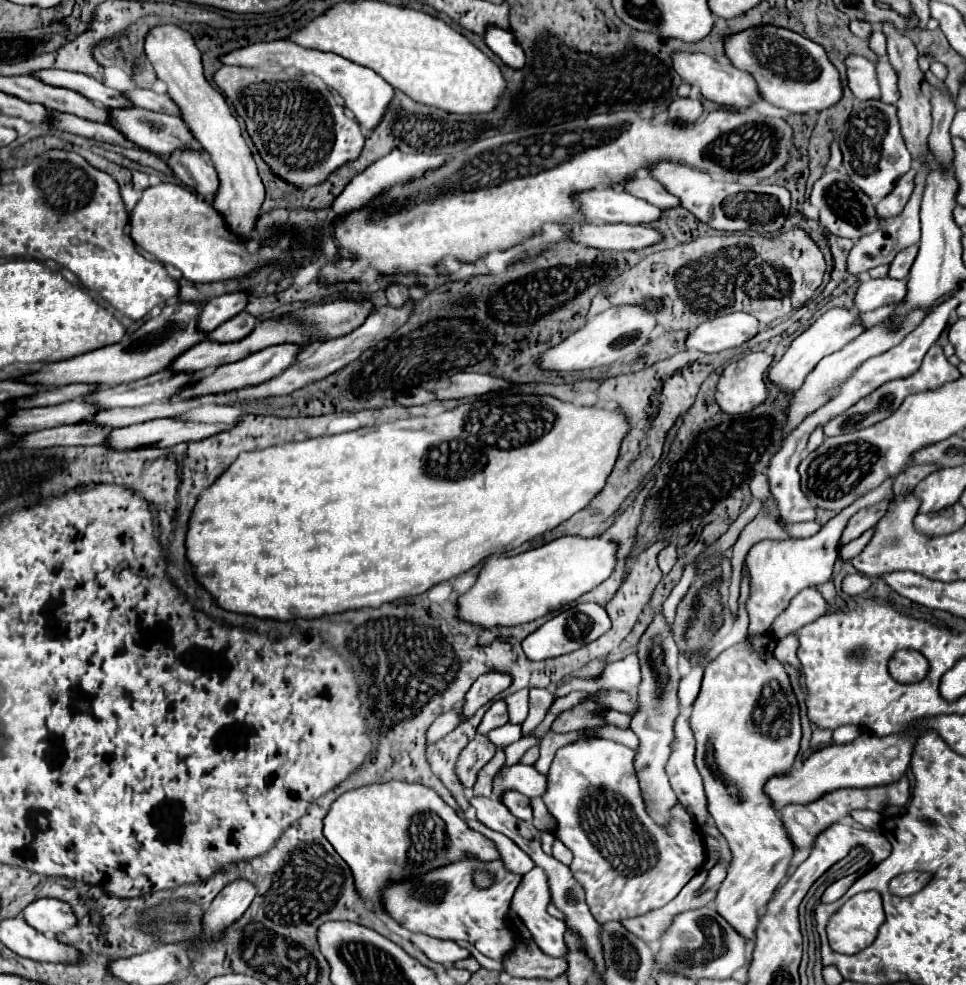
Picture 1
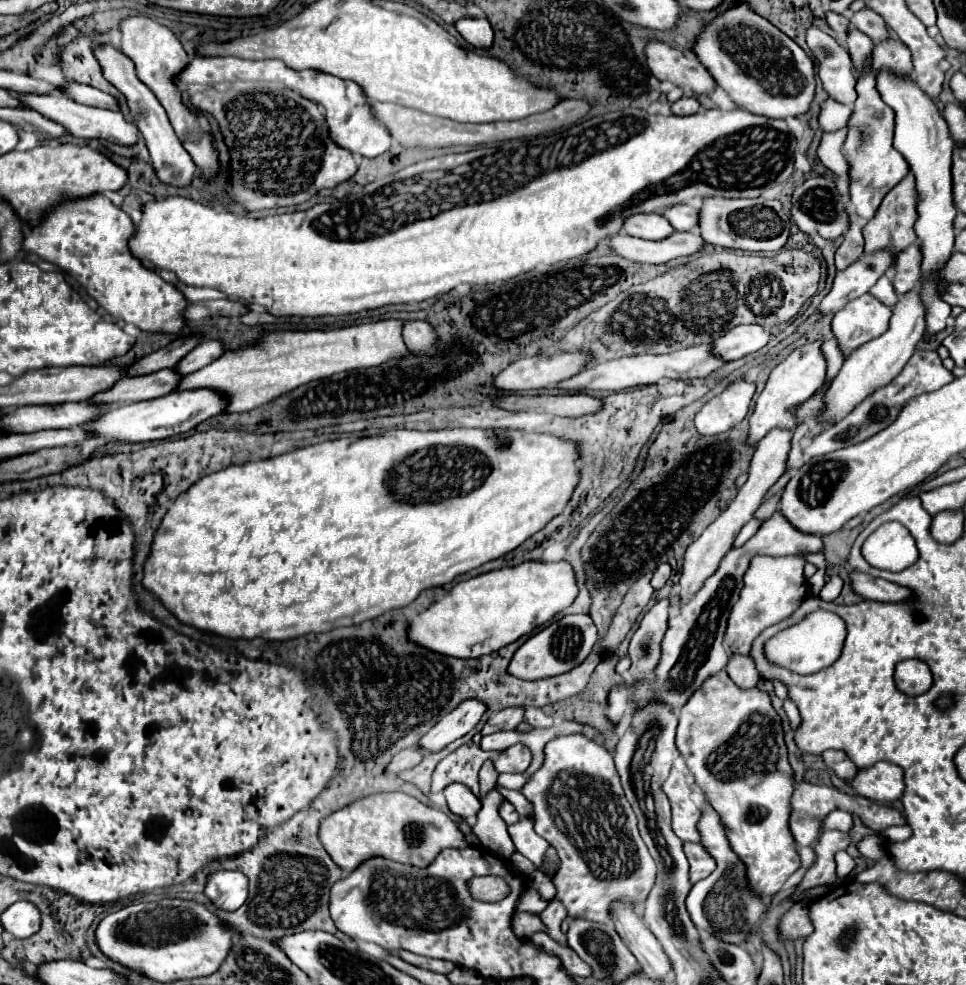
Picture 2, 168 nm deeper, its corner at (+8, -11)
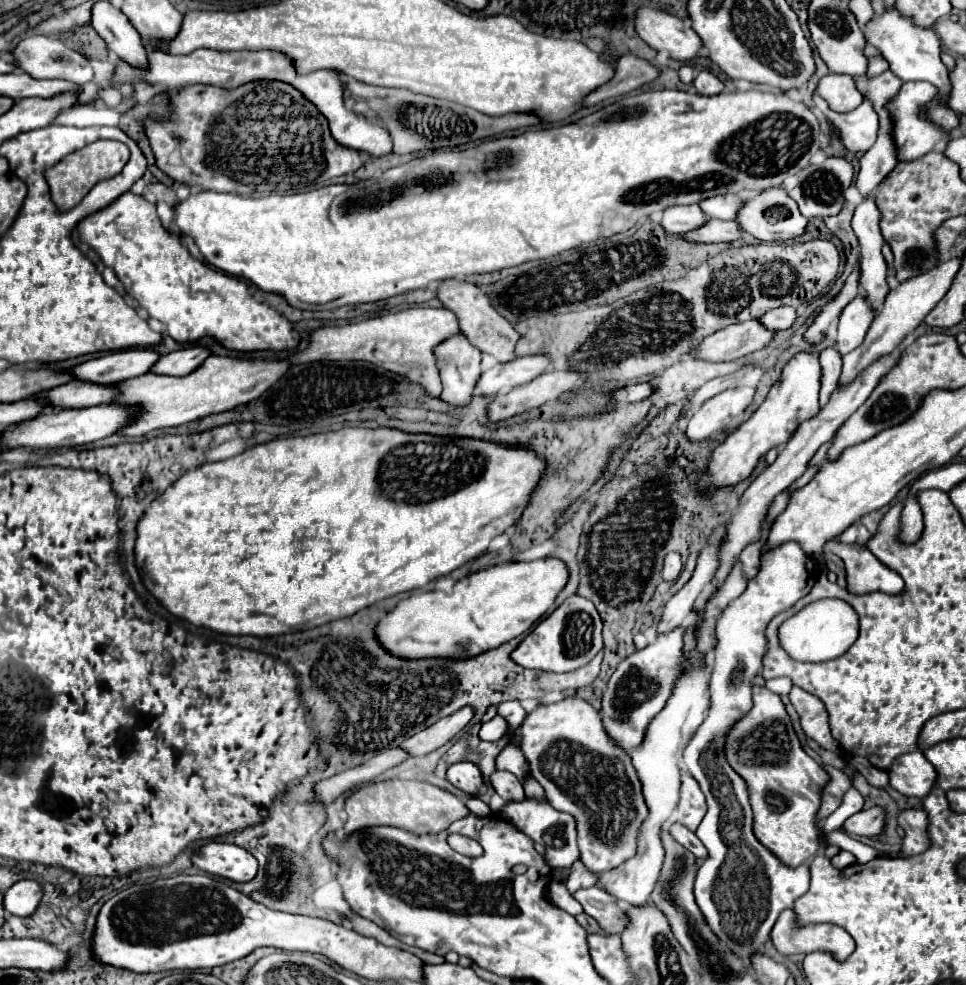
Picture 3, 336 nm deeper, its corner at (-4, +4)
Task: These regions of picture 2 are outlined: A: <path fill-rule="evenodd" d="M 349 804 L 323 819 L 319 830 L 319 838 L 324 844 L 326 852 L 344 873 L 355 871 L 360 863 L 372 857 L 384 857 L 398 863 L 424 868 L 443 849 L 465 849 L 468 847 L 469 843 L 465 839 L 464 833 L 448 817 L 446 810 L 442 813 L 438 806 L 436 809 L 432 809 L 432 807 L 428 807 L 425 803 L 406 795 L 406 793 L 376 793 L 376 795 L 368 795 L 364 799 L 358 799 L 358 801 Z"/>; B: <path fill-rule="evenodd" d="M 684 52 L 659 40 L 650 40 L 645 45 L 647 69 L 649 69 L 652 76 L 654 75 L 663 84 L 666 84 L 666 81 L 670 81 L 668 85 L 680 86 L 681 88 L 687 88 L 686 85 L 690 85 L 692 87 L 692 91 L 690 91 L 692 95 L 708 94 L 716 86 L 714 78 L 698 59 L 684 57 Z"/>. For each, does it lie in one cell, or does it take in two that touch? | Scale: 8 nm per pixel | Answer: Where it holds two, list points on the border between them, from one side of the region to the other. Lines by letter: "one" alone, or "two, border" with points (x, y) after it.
A: one
B: one

